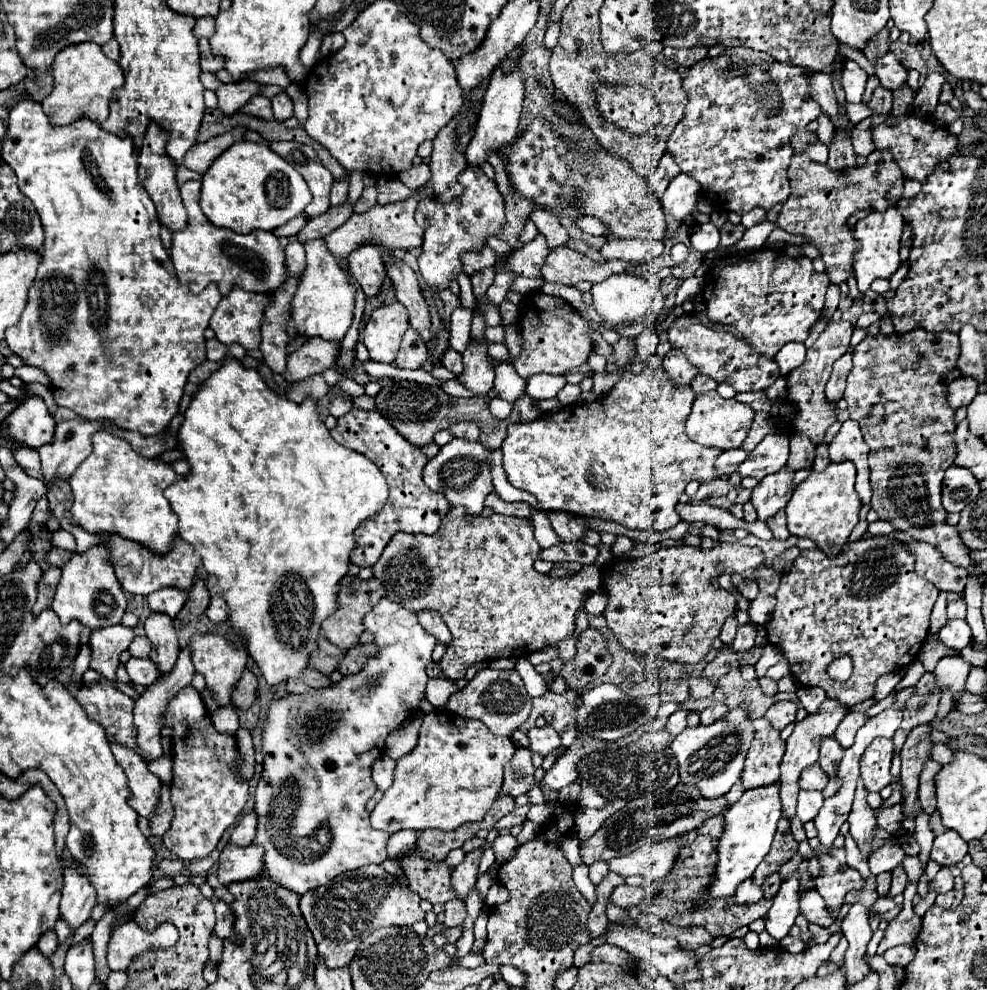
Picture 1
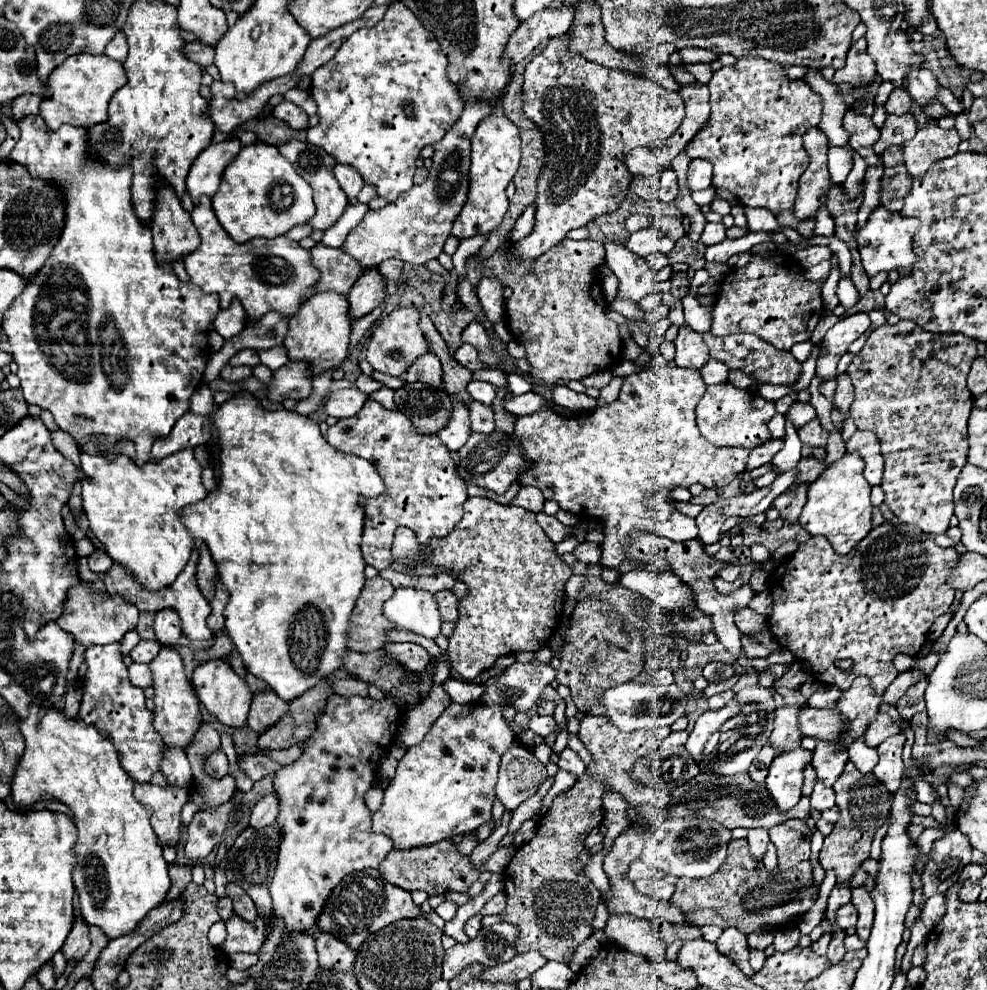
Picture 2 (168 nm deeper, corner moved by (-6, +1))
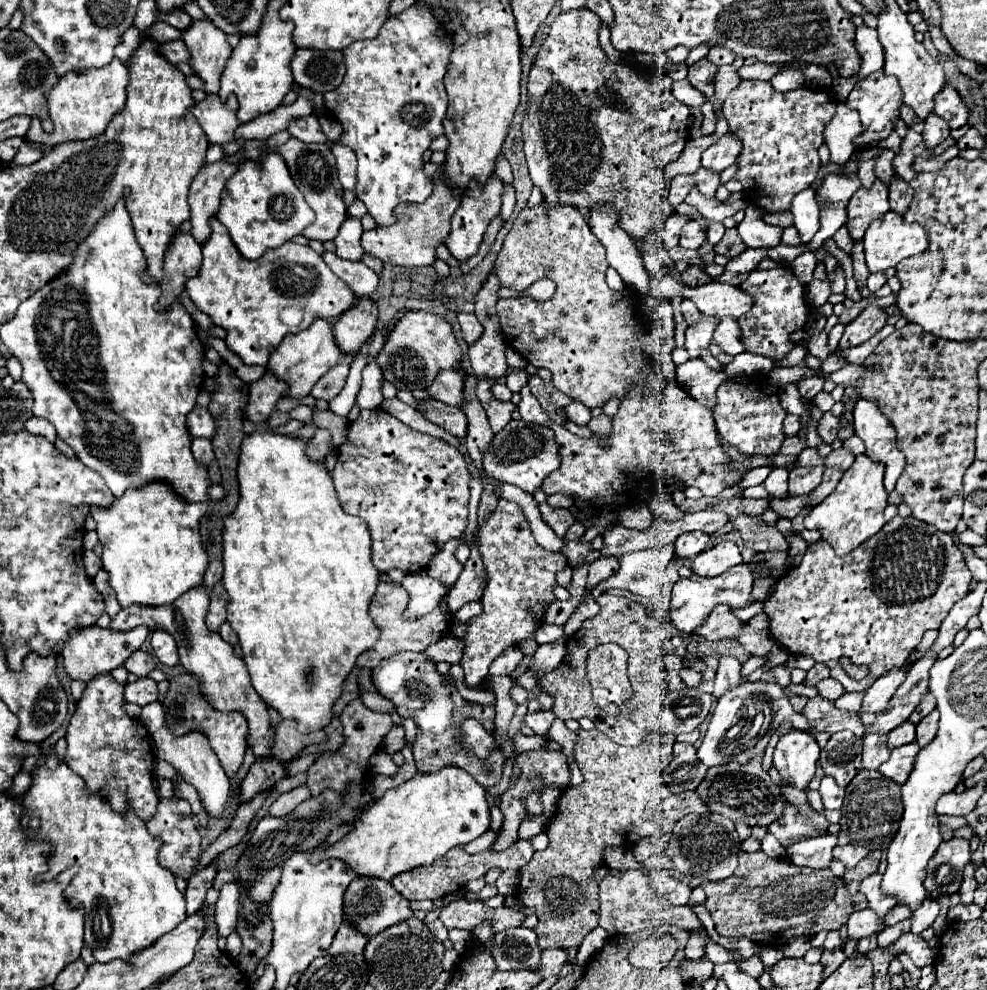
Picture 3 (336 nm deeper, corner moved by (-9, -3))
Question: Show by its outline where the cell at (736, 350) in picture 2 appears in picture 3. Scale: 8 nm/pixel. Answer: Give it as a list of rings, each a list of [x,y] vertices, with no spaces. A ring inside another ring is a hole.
[[[818,376],[800,378],[800,380],[796,382],[796,388],[798,388],[798,392],[802,394],[802,398],[804,398],[804,400],[814,398],[814,396],[822,390],[822,386],[824,386],[824,380],[822,380],[822,378],[818,378]]]

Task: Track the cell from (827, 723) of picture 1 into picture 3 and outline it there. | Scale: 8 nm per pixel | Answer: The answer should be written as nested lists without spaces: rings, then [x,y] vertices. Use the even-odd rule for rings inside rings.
[[[890,670],[886,674],[882,674],[880,678],[874,680],[874,684],[866,690],[864,700],[862,700],[862,712],[872,712],[878,714],[880,710],[886,708],[888,700],[894,696],[896,688],[904,682],[906,678],[906,670]]]

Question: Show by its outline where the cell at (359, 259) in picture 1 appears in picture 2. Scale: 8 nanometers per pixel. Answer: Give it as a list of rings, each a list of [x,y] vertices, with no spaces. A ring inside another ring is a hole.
[[[369,268],[353,286],[353,290],[347,296],[349,302],[349,318],[357,320],[365,314],[369,314],[371,310],[375,310],[381,300],[385,298],[385,288],[383,288],[383,280],[381,274],[375,268]]]

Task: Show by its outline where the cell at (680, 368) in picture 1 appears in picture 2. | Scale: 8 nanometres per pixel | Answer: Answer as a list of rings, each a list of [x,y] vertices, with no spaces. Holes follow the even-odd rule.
[[[681,326],[679,336],[675,338],[675,346],[677,346],[677,354],[675,354],[677,366],[699,370],[709,358],[709,350],[701,334],[693,332],[689,326]]]

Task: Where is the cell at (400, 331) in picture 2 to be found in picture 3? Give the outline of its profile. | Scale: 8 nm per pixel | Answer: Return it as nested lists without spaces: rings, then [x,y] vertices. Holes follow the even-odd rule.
[[[410,310],[406,312],[390,332],[386,344],[376,354],[376,364],[382,368],[384,378],[392,382],[400,390],[416,390],[430,386],[438,370],[456,368],[460,362],[460,348],[454,338],[452,326],[430,312],[424,310]]]

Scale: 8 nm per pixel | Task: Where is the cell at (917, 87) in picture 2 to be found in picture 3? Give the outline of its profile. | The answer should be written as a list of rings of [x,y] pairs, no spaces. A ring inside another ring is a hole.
[[[946,84],[934,96],[934,112],[940,118],[944,118],[950,124],[950,128],[960,128],[968,122],[968,108],[950,84]]]

